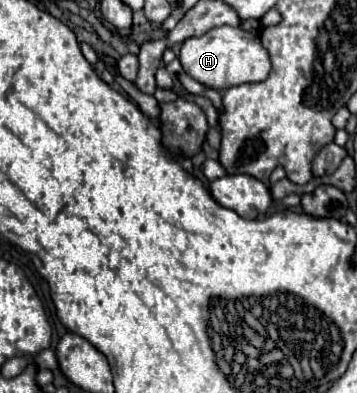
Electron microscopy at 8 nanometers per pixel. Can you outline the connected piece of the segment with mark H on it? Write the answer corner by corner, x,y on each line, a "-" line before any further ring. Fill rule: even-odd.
219,26
199,38
189,38
181,46
179,62
191,78
195,78
197,82
213,90
225,90
231,86
263,82
271,70
269,54
263,48
259,36
233,26

